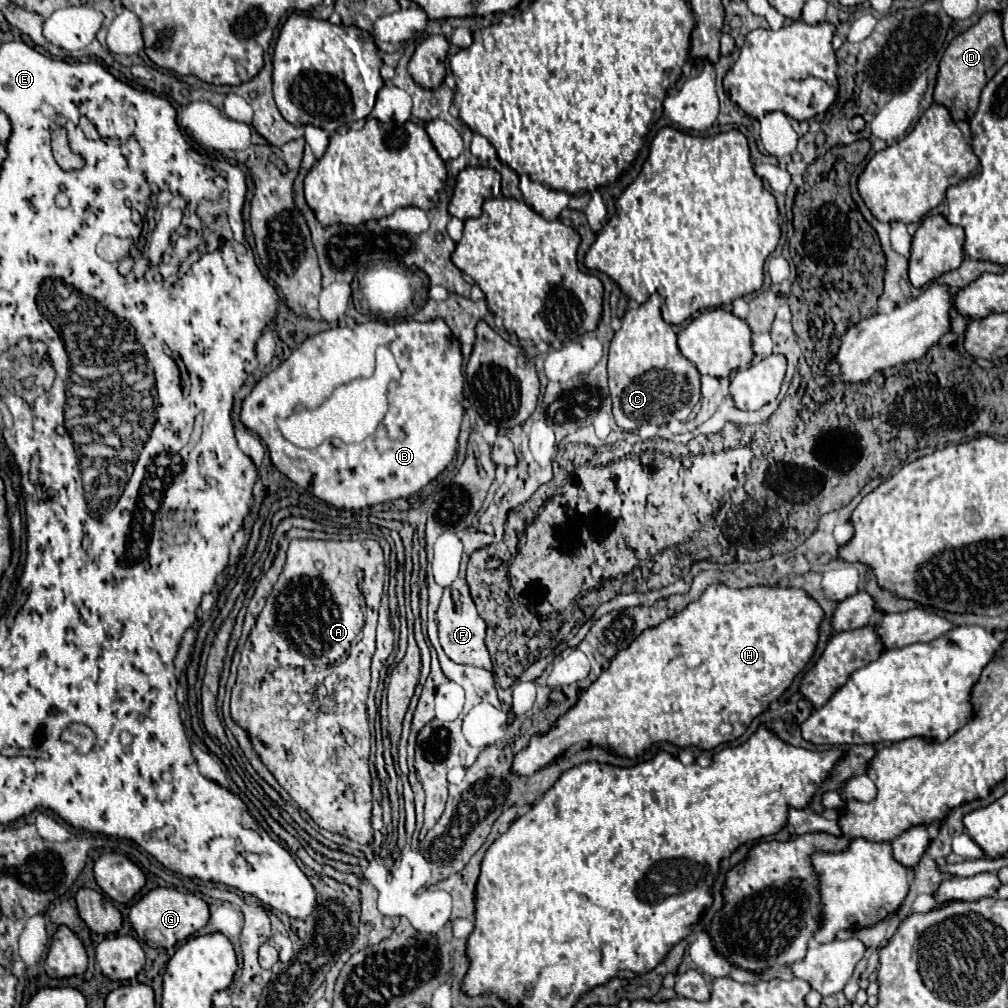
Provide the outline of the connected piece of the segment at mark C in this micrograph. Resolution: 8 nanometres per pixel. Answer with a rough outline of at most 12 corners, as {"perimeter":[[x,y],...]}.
{"perimeter":[[654,293],[628,308],[608,352],[622,430],[686,420],[700,372]]}

